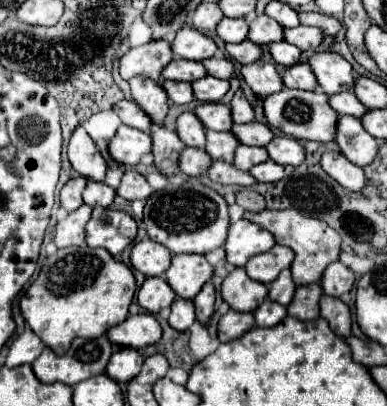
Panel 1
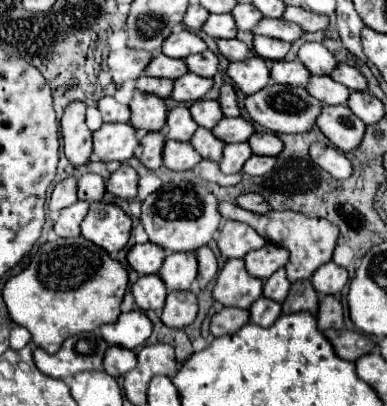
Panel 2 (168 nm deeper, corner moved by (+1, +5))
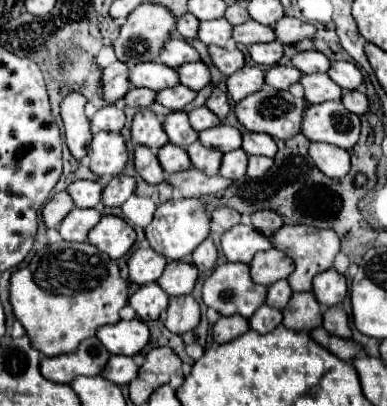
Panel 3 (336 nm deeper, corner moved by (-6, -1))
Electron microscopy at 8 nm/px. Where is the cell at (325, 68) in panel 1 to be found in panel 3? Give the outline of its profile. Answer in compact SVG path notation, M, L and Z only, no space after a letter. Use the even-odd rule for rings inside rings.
M309 50L309 52L295 54L293 66L299 68L303 74L315 74L315 72L327 72L331 66L331 60L319 50Z

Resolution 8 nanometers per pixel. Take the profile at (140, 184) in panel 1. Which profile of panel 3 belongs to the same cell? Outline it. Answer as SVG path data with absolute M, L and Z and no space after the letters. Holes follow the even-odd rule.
M119 174L111 178L111 182L103 190L101 202L105 206L121 206L135 192L135 178L127 174Z

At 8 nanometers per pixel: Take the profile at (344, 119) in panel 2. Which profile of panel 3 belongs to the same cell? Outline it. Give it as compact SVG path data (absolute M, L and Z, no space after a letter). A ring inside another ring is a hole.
M323 102L307 106L303 134L313 142L329 142L351 150L361 134L361 118L351 114L343 102Z

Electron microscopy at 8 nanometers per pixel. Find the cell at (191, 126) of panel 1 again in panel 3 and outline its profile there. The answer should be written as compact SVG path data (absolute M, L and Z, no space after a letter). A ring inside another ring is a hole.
M171 112L165 118L163 128L165 128L167 136L169 136L169 142L177 144L181 148L187 148L191 142L195 142L199 138L199 134L189 124L187 112Z

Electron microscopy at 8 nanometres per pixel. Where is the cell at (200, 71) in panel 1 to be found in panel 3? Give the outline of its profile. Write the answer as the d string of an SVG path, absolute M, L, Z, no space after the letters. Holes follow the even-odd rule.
M143 62L129 72L129 80L135 86L145 86L159 92L179 84L179 72L175 68L163 66L161 62Z

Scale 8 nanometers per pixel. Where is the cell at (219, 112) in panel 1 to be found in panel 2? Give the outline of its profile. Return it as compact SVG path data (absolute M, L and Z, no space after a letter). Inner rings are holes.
M196 100L190 106L190 114L192 114L194 122L202 128L212 128L222 118L222 112L220 112L220 106L216 100Z

